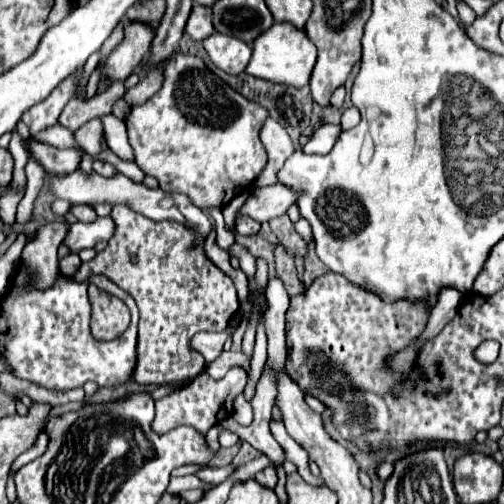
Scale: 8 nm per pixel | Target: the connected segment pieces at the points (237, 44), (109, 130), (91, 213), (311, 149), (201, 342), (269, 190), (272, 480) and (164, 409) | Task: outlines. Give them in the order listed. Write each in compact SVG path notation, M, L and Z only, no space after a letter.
M219 32L211 34L211 38L203 40L203 46L211 58L211 62L227 74L241 74L251 60L251 46L235 36L223 36Z
M113 114L103 116L101 120L103 120L103 124L105 124L105 134L109 136L109 148L111 148L121 160L133 162L133 160L135 160L135 154L133 154L131 144L127 142L127 130L125 130L123 120L119 120L119 118L113 116Z
M83 204L83 206L75 206L75 208L71 208L71 214L75 214L79 222L95 222L95 220L97 220L95 210L89 208L89 206L85 206L85 204Z
M331 124L321 126L319 130L315 130L315 134L309 138L309 142L303 146L303 152L307 152L307 154L327 154L333 148L339 132L341 132L339 126L331 126Z
M233 318L233 320L229 322L227 330L223 330L221 334L199 332L199 334L195 334L195 336L193 336L191 346L193 346L197 352L201 352L201 354L205 356L205 367L201 373L206 372L207 366L209 366L215 358L219 358L219 354L223 352L223 344L225 344L225 340L231 336L231 334L229 334L229 330L231 330L233 326L237 326L237 324L239 324L239 318Z
M277 182L261 190L253 190L239 214L247 214L255 220L273 220L283 216L293 204L297 204L299 192Z
M269 466L269 468L261 470L261 472L257 472L255 480L257 480L259 484L267 486L267 488L275 488L275 486L277 486L277 472L275 472L275 466Z
M233 366L221 380L213 380L209 374L197 376L185 388L156 401L156 421L152 423L153 431L164 434L178 425L186 424L205 434L211 426L219 424L221 418L225 420L233 412L233 400L237 398L237 394L243 392L245 384L247 372L241 366Z

